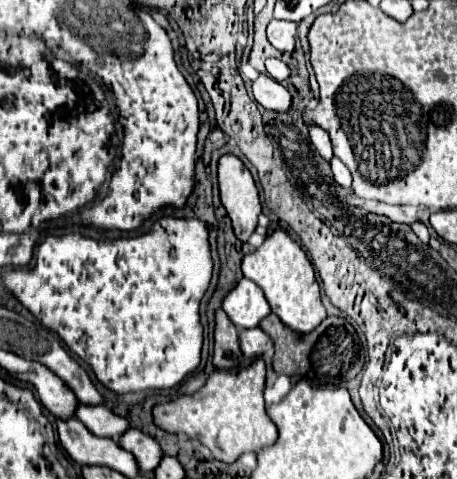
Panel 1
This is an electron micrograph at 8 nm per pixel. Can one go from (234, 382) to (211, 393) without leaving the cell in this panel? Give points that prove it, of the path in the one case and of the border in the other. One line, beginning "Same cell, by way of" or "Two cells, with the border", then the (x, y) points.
Same cell, by way of (221, 389)

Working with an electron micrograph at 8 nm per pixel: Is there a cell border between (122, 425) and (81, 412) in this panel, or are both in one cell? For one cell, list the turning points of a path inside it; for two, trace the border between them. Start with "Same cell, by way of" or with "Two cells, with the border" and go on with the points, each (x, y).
Same cell, by way of (102, 425)

